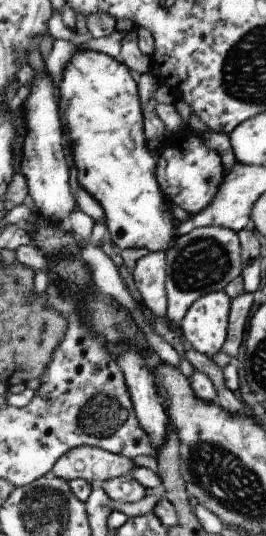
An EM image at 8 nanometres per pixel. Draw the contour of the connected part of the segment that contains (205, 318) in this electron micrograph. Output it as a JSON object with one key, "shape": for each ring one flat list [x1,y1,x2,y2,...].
{"shape":[[223,291,199,297,182,322,185,340,208,357,222,351,229,336,233,300]]}

